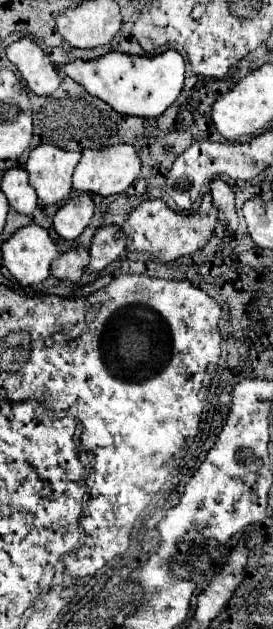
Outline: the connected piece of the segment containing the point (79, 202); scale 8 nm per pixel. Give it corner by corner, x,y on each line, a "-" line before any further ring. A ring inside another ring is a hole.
79,194
69,198
55,214
53,228
65,240
75,240
93,216
93,200
89,194

